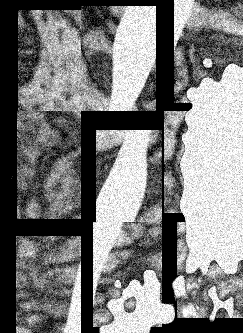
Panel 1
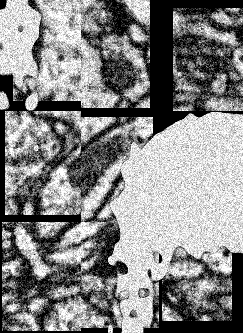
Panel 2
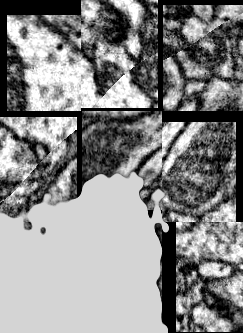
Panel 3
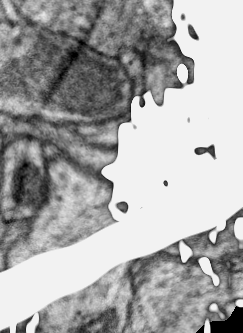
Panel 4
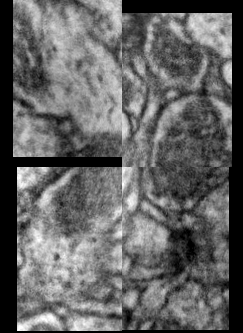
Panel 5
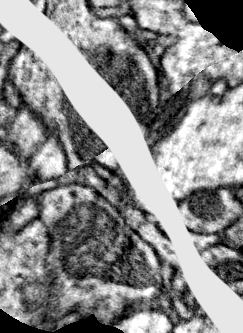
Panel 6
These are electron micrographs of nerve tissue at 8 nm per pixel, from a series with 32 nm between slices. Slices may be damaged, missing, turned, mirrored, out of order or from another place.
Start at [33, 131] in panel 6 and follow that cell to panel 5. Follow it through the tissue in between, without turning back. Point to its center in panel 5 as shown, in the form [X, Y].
[121, 258]

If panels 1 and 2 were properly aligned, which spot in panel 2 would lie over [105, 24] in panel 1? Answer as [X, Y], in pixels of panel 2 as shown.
[130, 30]

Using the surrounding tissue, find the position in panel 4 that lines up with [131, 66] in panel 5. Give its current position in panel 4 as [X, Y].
[0, 187]

